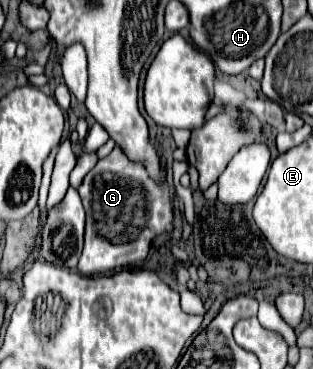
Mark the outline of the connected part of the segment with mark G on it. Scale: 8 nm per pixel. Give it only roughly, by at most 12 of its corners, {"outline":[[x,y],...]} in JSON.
{"outline":[[119,147],[85,175],[83,275],[173,233],[167,179]]}

